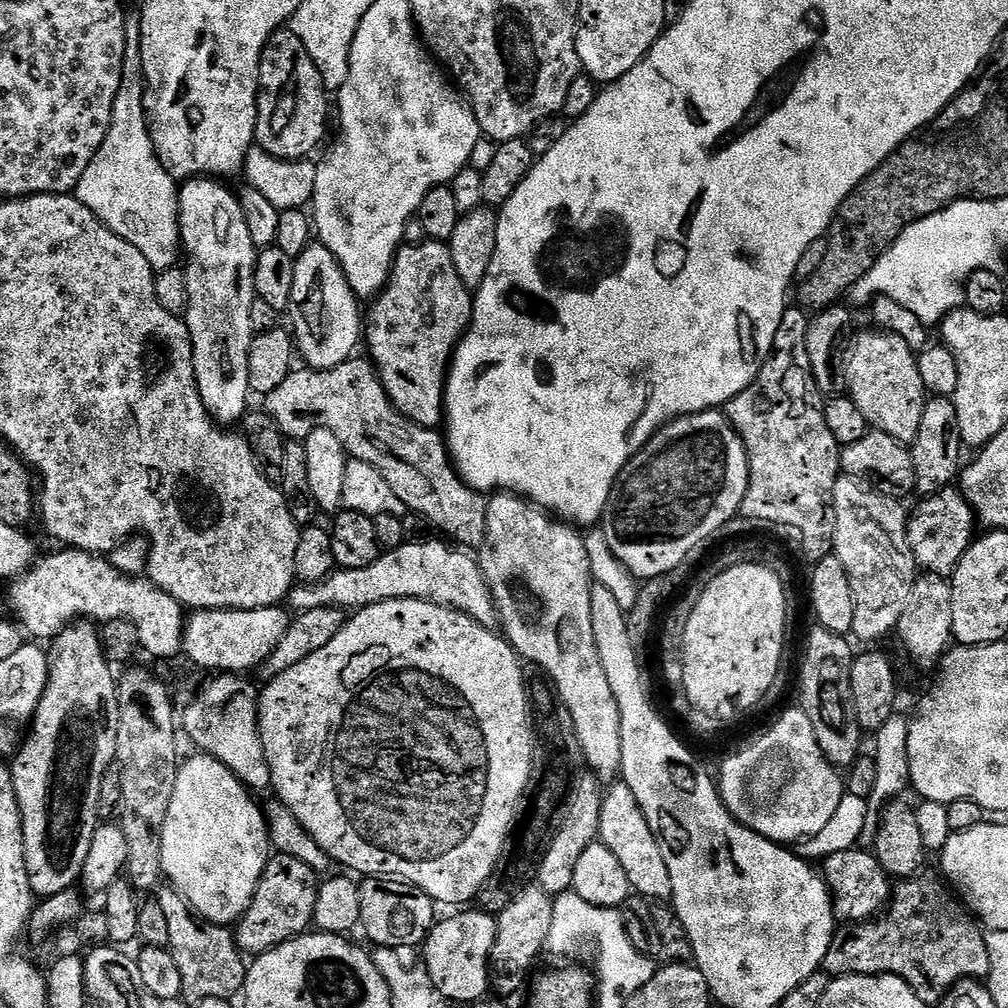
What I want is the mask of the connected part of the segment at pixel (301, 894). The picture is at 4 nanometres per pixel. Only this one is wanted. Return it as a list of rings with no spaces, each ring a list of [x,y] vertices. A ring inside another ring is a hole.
[[[273,855],[264,867],[254,898],[234,928],[236,944],[245,954],[259,954],[307,933],[318,902],[318,874],[293,856]]]

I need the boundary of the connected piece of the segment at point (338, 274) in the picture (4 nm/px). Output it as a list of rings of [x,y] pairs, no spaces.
[[[324,264],[316,276],[316,289],[308,296],[308,309],[304,320],[312,331],[312,353],[307,363],[311,367],[331,370],[334,366],[345,364],[357,355],[356,347],[362,344],[362,320],[360,324],[361,297],[353,284],[339,267]]]

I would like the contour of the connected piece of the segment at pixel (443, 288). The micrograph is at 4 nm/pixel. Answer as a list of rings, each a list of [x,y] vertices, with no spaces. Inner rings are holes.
[[[431,238],[423,242],[425,244],[409,243],[397,255],[387,288],[374,300],[372,321],[366,324],[366,348],[368,344],[371,359],[382,371],[392,403],[423,428],[436,428],[446,412],[446,381],[454,353],[473,319],[474,292],[464,285],[462,269],[447,243]]]

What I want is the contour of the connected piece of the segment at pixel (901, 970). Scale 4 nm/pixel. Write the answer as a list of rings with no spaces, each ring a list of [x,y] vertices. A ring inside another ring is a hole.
[[[920,874],[897,883],[886,910],[875,918],[853,923],[849,932],[841,931],[833,937],[832,946],[824,959],[823,971],[833,977],[879,976],[882,972],[904,976],[907,968],[913,968],[914,971],[921,972],[934,987],[944,988],[943,990],[951,989],[960,980],[987,977],[991,970],[991,954],[985,929],[966,907],[965,901],[943,879],[940,880],[927,880],[924,874]]]

